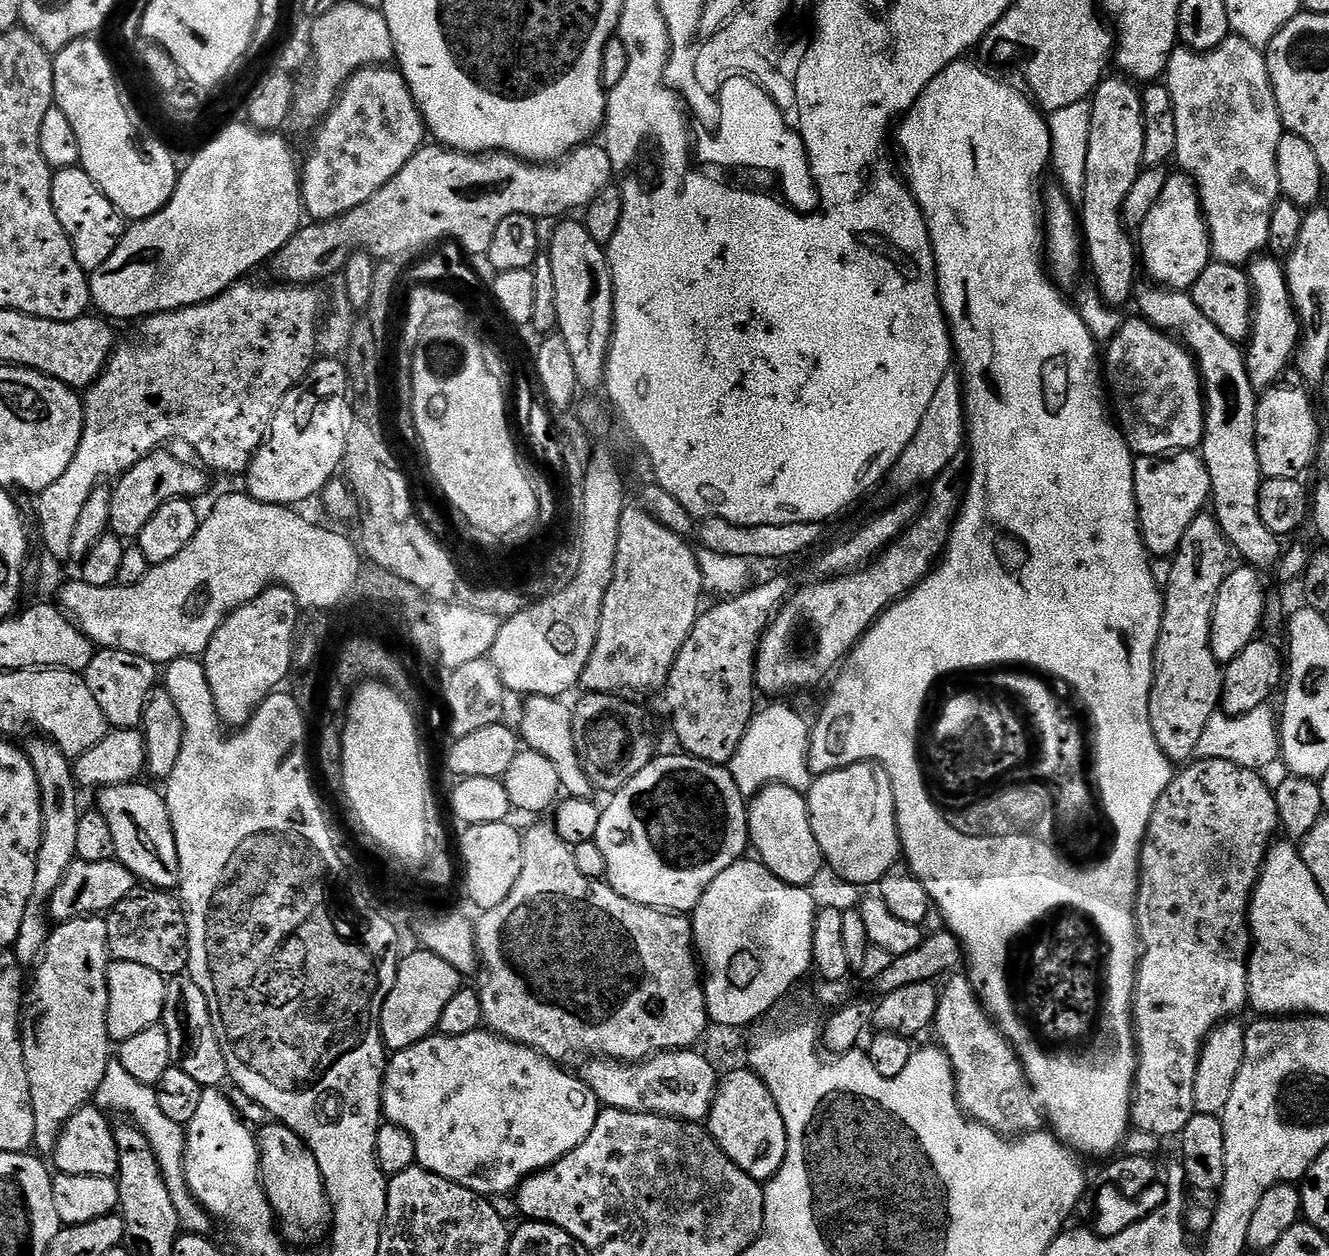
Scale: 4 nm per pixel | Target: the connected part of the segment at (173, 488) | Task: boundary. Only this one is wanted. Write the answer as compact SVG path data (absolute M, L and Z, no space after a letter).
M157 450L142 458L142 462L138 462L130 470L123 472L110 488L111 535L119 536L125 542L135 541L142 534L146 522L150 522L150 518L154 518L154 514L158 514L160 507L166 502L202 495L208 488L209 473L203 467L192 464L171 456L168 450Z

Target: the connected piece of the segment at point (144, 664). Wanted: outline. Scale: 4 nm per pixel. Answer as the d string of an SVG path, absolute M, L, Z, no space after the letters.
M105 648L93 655L90 666L82 675L86 686L90 686L90 694L94 694L94 699L98 701L102 714L106 714L112 728L141 727L148 696L158 684L157 665L138 654Z

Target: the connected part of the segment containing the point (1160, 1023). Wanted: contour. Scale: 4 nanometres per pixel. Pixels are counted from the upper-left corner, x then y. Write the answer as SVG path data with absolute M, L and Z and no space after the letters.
M1193 759L1173 775L1170 786L1166 786L1162 798L1158 798L1144 835L1144 845L1140 851L1140 885L1136 891L1136 930L1140 934L1142 951L1136 969L1136 993L1132 999L1132 1023L1136 1029L1138 1063L1136 1079L1132 1085L1130 1124L1135 1131L1137 1128L1148 1136L1179 1137L1186 1122L1190 1122L1190 1118L1197 1113L1194 1102L1194 1078L1198 1070L1200 1051L1204 1049L1204 1041L1219 1024L1239 1017L1241 1015L1239 1012L1249 1007L1248 958L1252 950L1252 933L1248 922L1248 910L1252 906L1252 894L1256 891L1260 872L1264 869L1264 860L1268 856L1269 848L1277 839L1280 828L1280 811L1276 805L1275 791L1270 784L1268 788L1267 782L1262 777L1264 776L1259 771L1243 768L1234 762Z

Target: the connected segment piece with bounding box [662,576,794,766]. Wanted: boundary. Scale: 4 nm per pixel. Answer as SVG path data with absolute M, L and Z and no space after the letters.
M776 576L769 584L732 596L696 617L690 638L678 650L678 658L662 689L672 732L687 755L702 762L731 765L754 719L752 699L758 696L756 649L793 588L794 584L786 577Z

